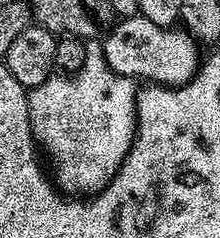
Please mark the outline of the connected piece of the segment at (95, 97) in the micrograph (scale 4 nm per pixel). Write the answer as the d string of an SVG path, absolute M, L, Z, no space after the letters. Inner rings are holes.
M96 64L94 68L84 68L84 74L86 76L80 76L80 80L72 84L70 81L60 82L52 76L52 84L40 84L28 94L28 116L35 143L43 155L56 152L56 156L48 156L48 166L58 189L70 196L93 196L112 181L128 156L138 129L139 87L135 79L120 80L120 74L112 76L112 69L104 76L104 72L98 72Z

